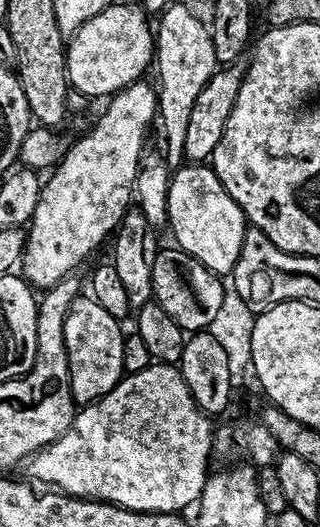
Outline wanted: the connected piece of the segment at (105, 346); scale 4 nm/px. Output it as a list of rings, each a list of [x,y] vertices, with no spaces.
[[[80,297],[71,304],[63,325],[63,341],[67,345],[67,361],[71,369],[71,393],[74,404],[84,405],[102,399],[123,377],[122,324],[92,297]]]

